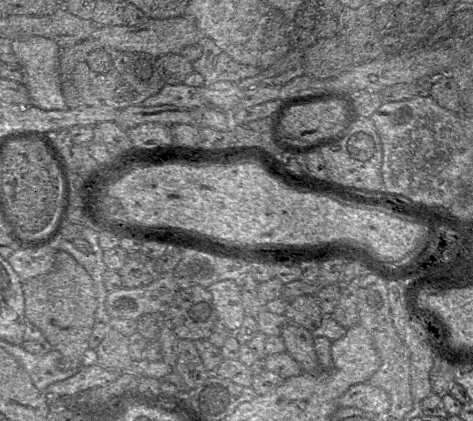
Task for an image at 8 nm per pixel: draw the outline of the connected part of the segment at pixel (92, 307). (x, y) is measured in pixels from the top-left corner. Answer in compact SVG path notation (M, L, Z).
M57 251L53 268L22 283L25 320L39 328L46 341L61 354L59 368L79 370L89 348L89 338L97 322L97 293L93 280L69 253Z

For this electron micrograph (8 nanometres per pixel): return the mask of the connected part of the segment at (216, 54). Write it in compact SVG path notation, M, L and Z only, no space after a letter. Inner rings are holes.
M201 38L201 57L193 62L194 72L204 79L204 85L217 82L239 83L260 73L260 69L235 62L209 38Z

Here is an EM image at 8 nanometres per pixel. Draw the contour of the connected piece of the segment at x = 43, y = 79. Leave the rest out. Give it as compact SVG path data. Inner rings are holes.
M39 36L10 40L18 57L18 62L26 73L25 86L30 95L30 105L45 111L68 109L62 94L59 75L59 60L62 48L53 40Z

